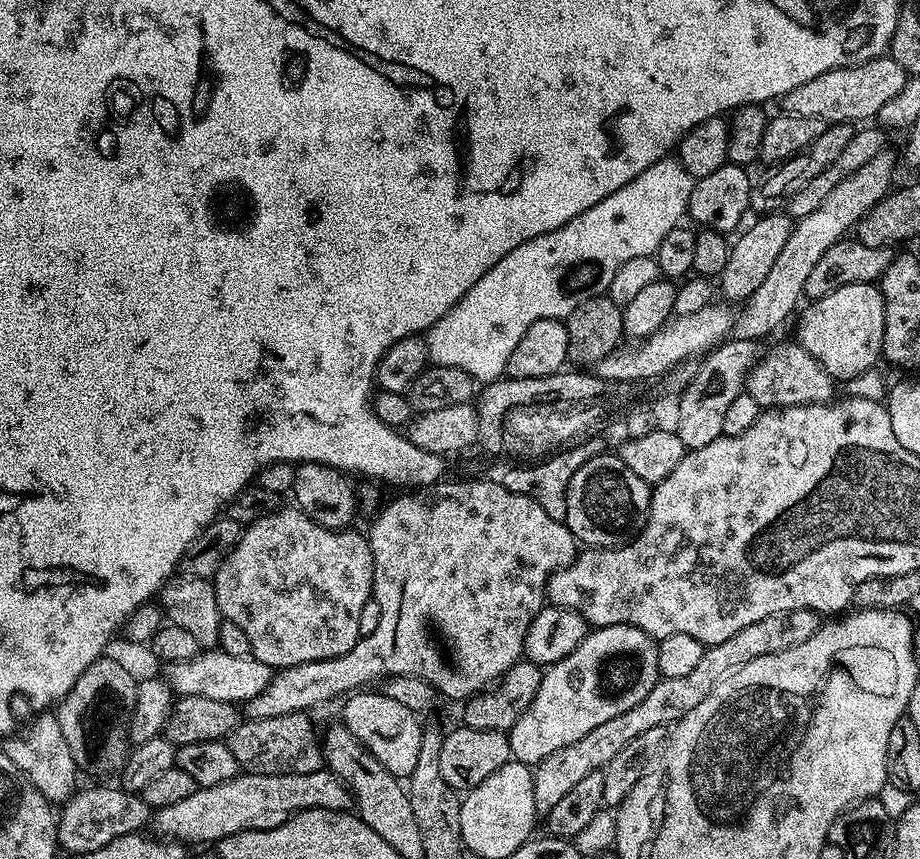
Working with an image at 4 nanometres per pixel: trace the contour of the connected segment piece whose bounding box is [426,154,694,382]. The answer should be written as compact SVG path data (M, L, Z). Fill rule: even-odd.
M669 154L642 170L638 178L626 182L622 190L614 190L614 194L602 198L602 202L590 206L590 210L578 214L558 230L530 238L522 242L522 246L510 250L510 254L506 254L490 271L482 274L482 278L470 286L468 293L437 324L428 329L426 339L429 361L433 365L466 370L466 374L470 374L476 382L501 379L514 346L518 346L522 334L526 334L534 322L542 318L564 320L591 296L605 295L610 278L618 274L618 266L622 266L622 262L656 253L658 242L662 242L662 238L666 238L666 234L670 234L670 230L683 221L680 219L685 219L693 183L693 176L680 165L679 159Z

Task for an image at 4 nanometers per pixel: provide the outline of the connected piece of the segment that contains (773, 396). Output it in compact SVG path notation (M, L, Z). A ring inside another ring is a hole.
M799 342L780 344L761 355L748 372L746 390L760 404L761 409L826 404L837 395L837 381L819 364Z

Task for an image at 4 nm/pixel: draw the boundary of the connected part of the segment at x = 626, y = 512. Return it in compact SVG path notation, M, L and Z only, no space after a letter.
M592 454L578 470L574 470L574 478L570 478L570 486L566 490L566 518L567 524L573 536L581 545L590 548L618 548L622 544L627 544L637 536L644 528L644 523L648 517L648 507L652 497L652 488L626 462L622 462L619 455L612 454Z

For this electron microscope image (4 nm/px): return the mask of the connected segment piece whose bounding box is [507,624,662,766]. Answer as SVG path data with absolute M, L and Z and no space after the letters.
M615 624L589 631L587 638L574 651L566 654L566 658L562 658L544 672L542 682L538 686L538 694L534 694L534 700L528 704L528 709L520 715L518 722L514 722L514 726L507 729L512 759L529 766L535 766L550 754L554 754L554 750L562 750L562 746L570 746L570 742L578 742L578 738L586 738L586 734L590 734L590 730L594 730L594 726L602 726L602 722L610 722L610 718L618 718L618 714L626 714L626 710L632 710L634 706L638 706L638 702L642 702L642 698L646 698L646 694L650 694L650 690L654 690L654 686L662 678L658 670L656 646L657 641L653 637L629 624Z

